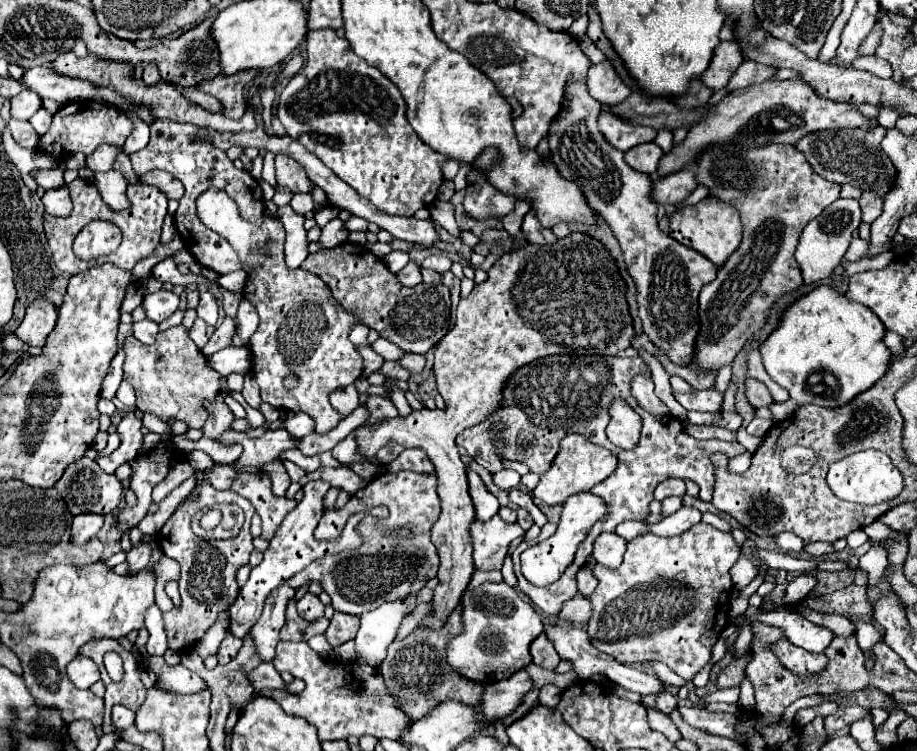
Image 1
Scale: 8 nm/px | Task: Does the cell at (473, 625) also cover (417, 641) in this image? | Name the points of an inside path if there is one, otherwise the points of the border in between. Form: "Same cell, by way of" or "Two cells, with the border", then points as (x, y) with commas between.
Two cells, with the border (460, 605), (462, 607), (463, 630), (457, 636), (451, 637), (451, 640), (446, 644), (447, 663), (458, 676), (485, 685)

